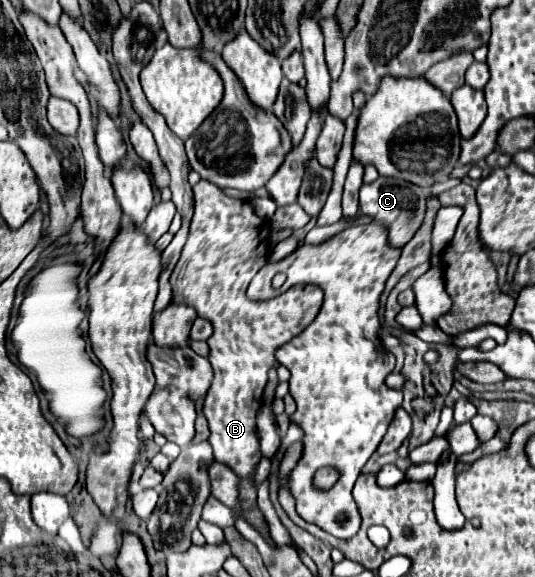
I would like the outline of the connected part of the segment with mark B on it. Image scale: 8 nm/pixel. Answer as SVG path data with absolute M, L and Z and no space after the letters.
M200 180L194 186L194 216L192 216L192 228L188 242L184 246L184 252L176 264L176 272L172 274L172 302L178 304L190 304L196 308L198 316L208 318L214 326L212 338L208 338L210 344L210 364L214 368L214 380L212 388L208 390L206 402L204 402L204 416L210 424L210 438L208 442L214 448L214 458L222 464L226 464L238 478L238 500L242 508L242 516L248 524L252 524L260 536L270 544L276 546L276 542L270 536L270 528L264 520L264 514L260 512L256 504L256 484L254 474L256 466L262 458L260 454L260 442L256 434L256 414L262 406L262 390L268 380L268 370L276 362L276 348L290 342L294 336L298 336L320 312L322 306L322 290L314 284L298 284L287 290L280 296L266 300L266 302L254 302L246 298L246 288L250 280L256 276L256 272L266 264L268 254L268 238L270 238L270 222L260 218L252 204L246 200L230 198L226 196L218 186Z

